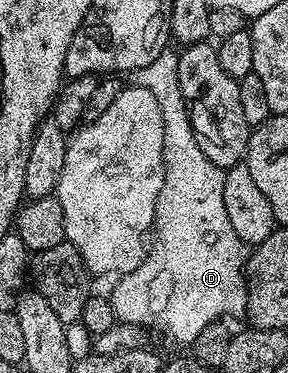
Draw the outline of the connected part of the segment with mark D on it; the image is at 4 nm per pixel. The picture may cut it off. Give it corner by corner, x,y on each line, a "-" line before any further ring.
172,47
164,49
158,59
154,59
154,63
146,63
146,67
135,70
134,84
154,95
158,111
162,113
164,182
162,191
158,191
154,240
142,264
117,280
120,282
110,292
110,300
117,322
139,325
148,331
157,329
165,333
174,344
191,347
207,334
204,332
219,317
236,317
245,312
248,285
244,281
244,267
249,250
244,241
238,239
238,234
234,232
234,227
230,227
230,219
226,216
226,199
222,199
225,170
210,163
196,142
196,132
192,129
188,108
178,87
177,50

